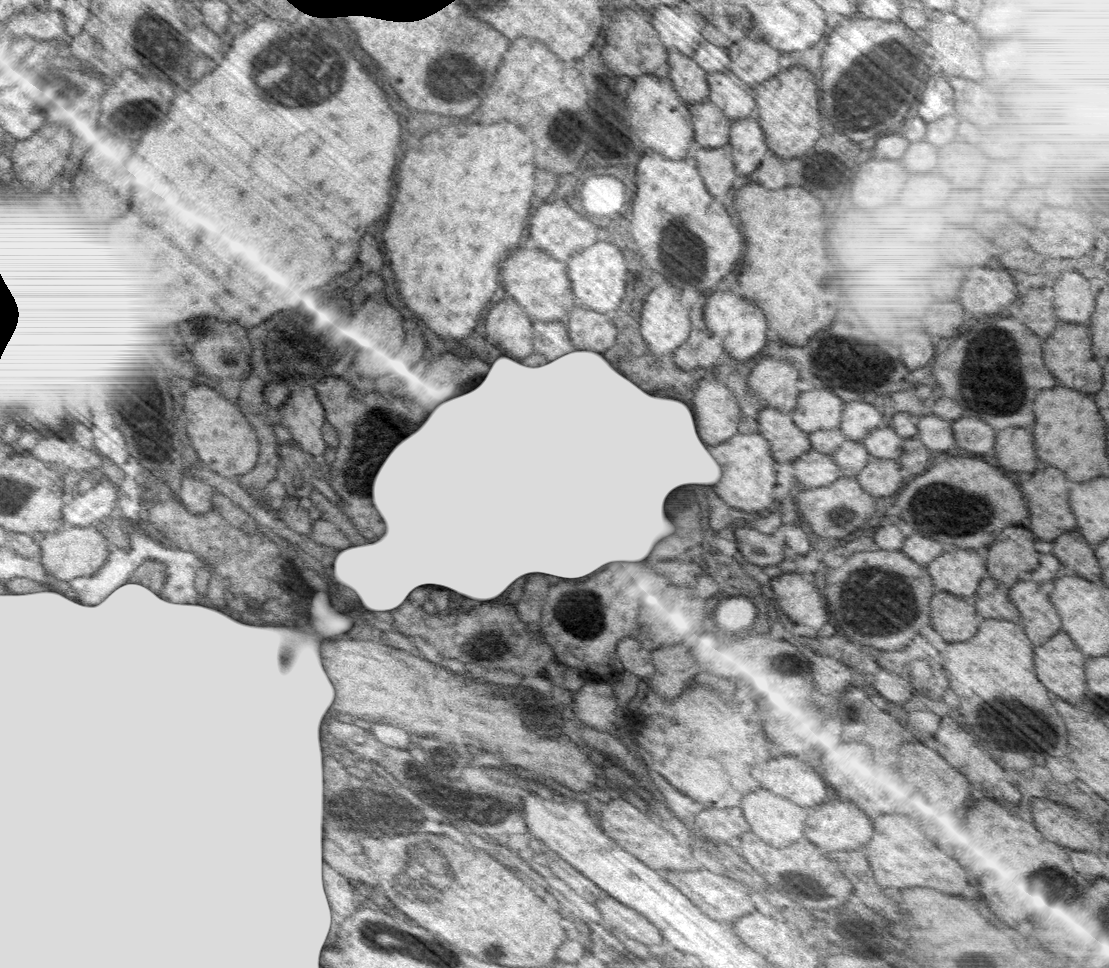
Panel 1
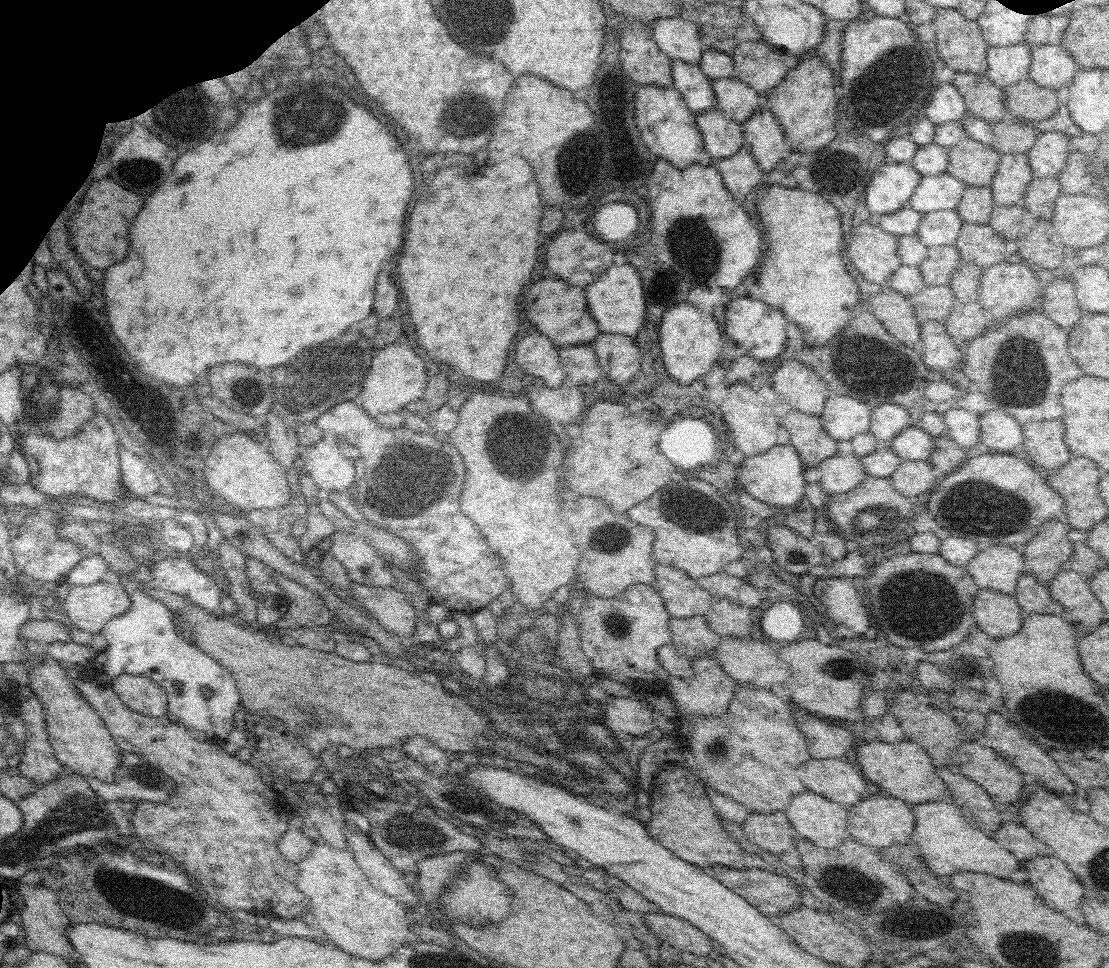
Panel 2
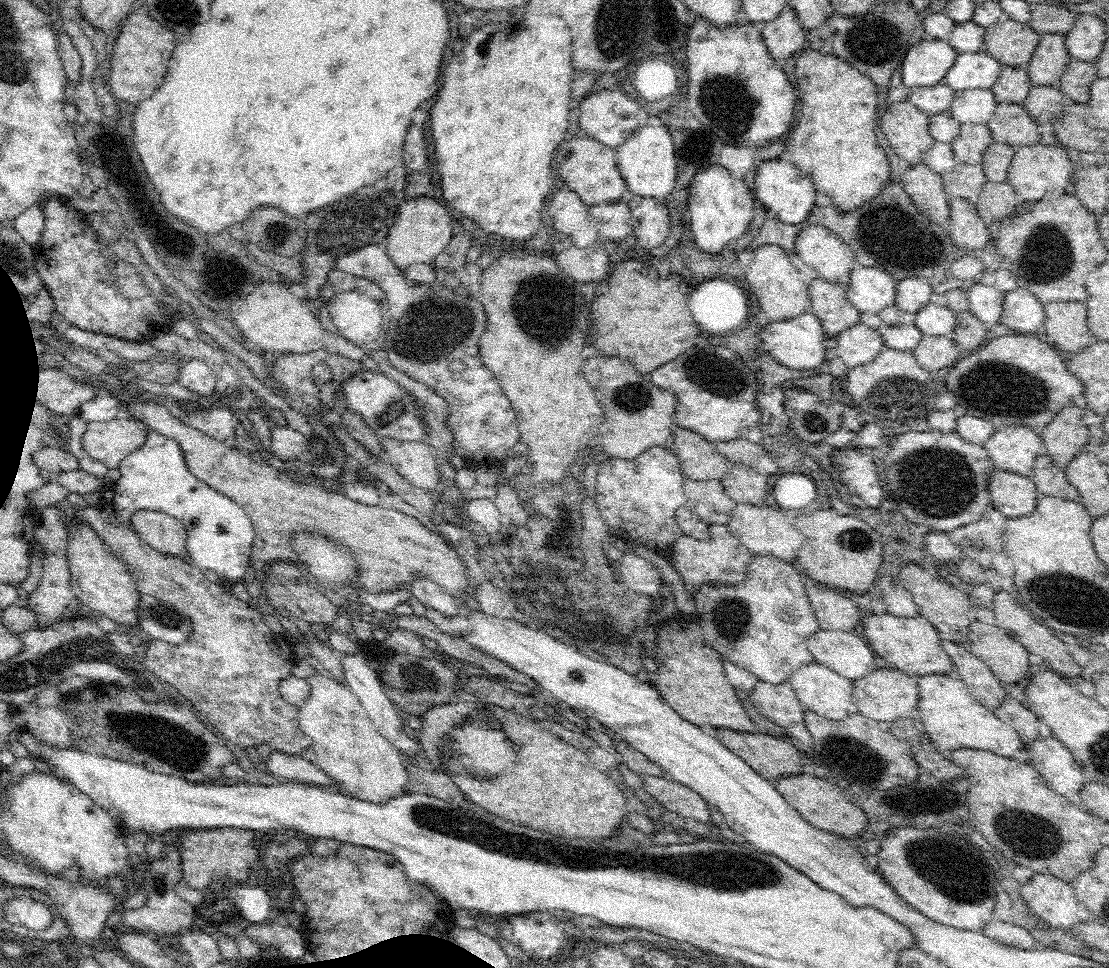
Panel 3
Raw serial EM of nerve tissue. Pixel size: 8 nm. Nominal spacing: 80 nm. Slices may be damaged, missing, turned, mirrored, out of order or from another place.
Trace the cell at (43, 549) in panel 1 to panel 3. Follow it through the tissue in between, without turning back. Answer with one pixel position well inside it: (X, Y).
(111, 442)

